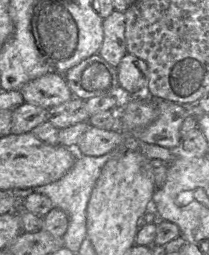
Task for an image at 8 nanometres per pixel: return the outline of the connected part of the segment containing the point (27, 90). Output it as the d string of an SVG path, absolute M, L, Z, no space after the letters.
M47 73L28 81L18 91L24 102L45 109L60 105L73 97L64 76L58 73Z

